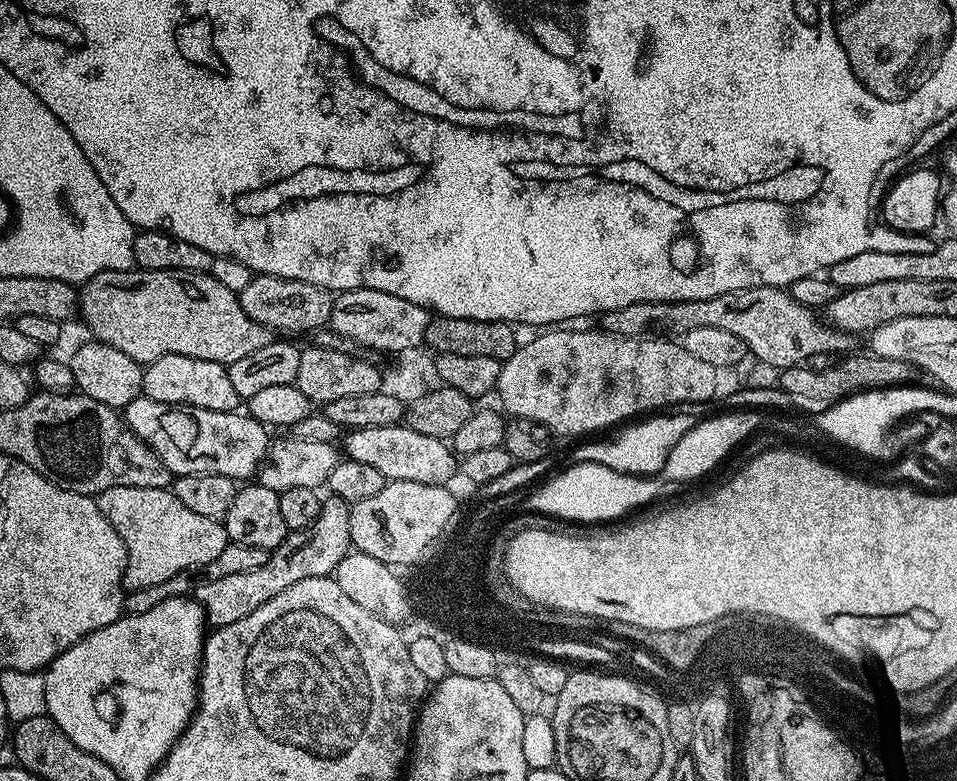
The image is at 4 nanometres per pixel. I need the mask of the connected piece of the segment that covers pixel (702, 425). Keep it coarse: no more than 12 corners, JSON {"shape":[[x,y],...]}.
{"shape":[[758,410],[701,419],[674,444],[661,477],[688,484],[762,427],[796,421]]}

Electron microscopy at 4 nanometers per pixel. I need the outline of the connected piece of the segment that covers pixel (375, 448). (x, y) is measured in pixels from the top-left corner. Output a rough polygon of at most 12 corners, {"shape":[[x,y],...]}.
{"shape":[[403,423],[353,428],[347,459],[385,481],[448,486],[458,457]]}

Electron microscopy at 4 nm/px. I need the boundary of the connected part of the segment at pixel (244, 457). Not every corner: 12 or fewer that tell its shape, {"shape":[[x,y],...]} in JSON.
{"shape":[[154,402],[124,423],[173,477],[257,475],[267,428],[245,413]]}

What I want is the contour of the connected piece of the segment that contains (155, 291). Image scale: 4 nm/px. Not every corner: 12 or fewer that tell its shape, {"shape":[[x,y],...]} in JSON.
{"shape":[[100,272],[78,316],[142,366],[270,346],[207,272]]}

